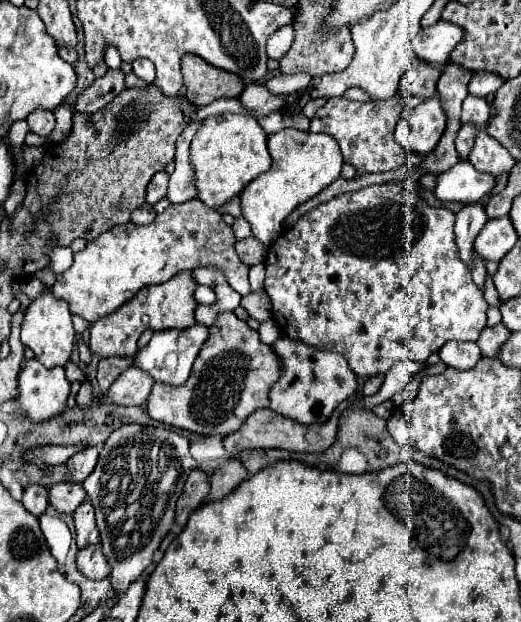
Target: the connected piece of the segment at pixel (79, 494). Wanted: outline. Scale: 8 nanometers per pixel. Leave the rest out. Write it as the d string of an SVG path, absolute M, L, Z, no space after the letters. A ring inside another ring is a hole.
M59 482L49 488L49 502L57 512L73 514L85 500L85 490L79 482Z

